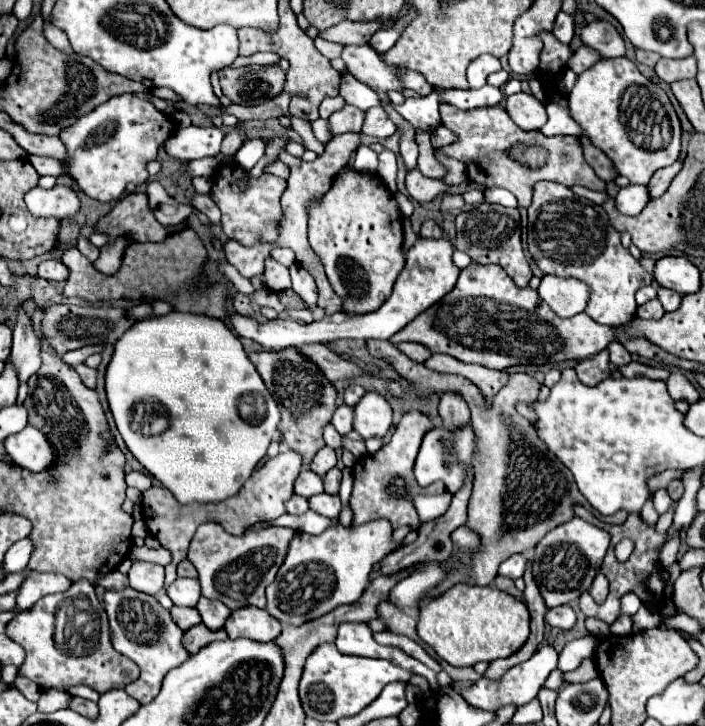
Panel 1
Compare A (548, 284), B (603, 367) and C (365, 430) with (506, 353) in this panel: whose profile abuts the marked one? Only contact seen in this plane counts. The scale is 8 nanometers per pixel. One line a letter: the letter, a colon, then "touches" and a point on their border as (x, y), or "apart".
A: touches (553, 309)
B: touches (593, 355)
C: apart

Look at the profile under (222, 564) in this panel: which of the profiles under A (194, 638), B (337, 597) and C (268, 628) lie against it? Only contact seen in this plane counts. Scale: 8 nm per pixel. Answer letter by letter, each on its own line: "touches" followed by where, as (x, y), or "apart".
A: apart
B: touches (277, 571)
C: touches (247, 606)

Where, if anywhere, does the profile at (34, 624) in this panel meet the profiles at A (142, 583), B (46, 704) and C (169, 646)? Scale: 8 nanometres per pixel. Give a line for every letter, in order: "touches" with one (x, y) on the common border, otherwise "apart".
A: apart
B: touches (54, 688)
C: touches (115, 648)

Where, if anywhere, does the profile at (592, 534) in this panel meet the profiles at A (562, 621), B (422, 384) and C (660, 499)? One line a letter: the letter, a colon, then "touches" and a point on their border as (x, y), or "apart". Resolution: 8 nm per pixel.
A: touches (559, 605)
B: touches (549, 532)
C: apart

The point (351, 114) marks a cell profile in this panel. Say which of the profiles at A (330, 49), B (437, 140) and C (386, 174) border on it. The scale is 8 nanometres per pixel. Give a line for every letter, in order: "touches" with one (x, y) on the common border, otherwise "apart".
A: apart
B: apart
C: apart

